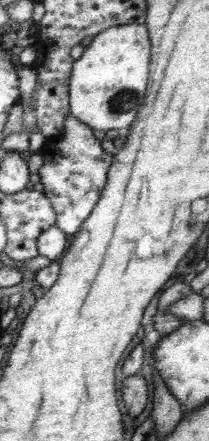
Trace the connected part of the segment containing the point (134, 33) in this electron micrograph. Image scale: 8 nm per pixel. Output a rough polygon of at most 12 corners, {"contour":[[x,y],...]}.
{"contour":[[145,24],[111,27],[73,64],[71,114],[127,134],[148,90]]}

